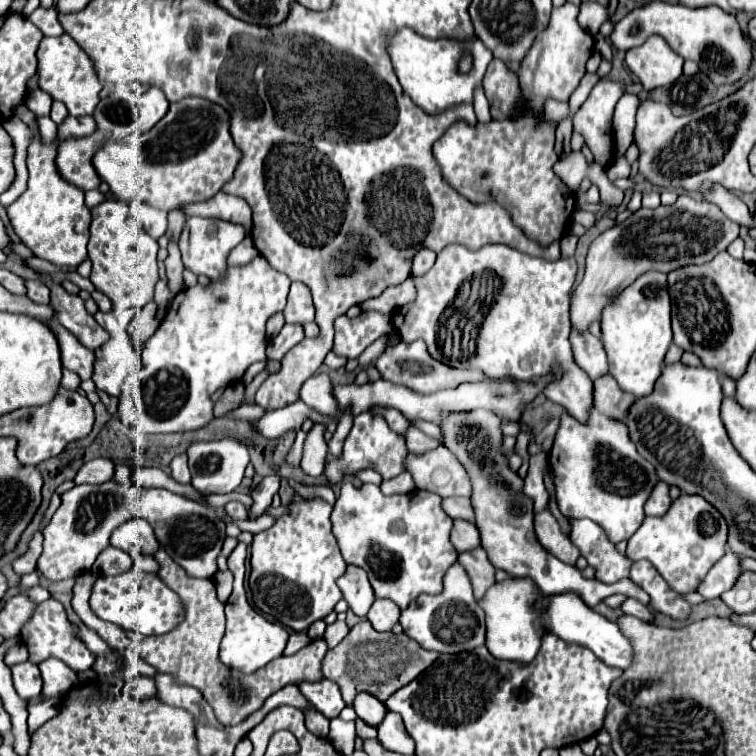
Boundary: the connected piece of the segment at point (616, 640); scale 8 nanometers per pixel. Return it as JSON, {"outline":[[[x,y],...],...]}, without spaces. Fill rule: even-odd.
{"outline":[[[576,594],[554,596],[550,614],[552,614],[552,632],[558,634],[560,638],[570,638],[570,642],[590,648],[608,666],[628,670],[634,664],[632,642],[622,634],[618,624],[610,622],[608,618],[600,616],[594,610],[588,610],[588,606],[584,606],[584,602],[580,602],[580,598],[576,598]]]}

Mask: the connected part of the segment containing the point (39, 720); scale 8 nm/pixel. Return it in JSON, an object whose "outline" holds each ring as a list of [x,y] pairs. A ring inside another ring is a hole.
{"outline":[[[50,698],[50,700],[44,700],[44,702],[30,702],[28,704],[28,734],[32,734],[40,724],[48,722],[48,718],[52,718],[58,710],[58,704],[60,700],[56,698]]]}

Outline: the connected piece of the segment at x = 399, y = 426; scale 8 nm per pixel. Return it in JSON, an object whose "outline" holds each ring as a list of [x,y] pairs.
{"outline":[[[372,410],[372,412],[380,412],[380,414],[384,414],[384,418],[388,418],[388,424],[392,426],[392,430],[398,430],[400,434],[404,434],[406,432],[406,428],[408,428],[408,420],[398,412],[398,410]]]}

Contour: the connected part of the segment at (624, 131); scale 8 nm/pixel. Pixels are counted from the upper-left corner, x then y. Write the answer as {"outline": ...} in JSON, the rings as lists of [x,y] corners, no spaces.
{"outline":[[[626,93],[617,102],[613,128],[615,135],[616,156],[624,156],[628,146],[634,140],[634,128],[636,128],[636,112],[640,106],[640,100],[636,94]]]}

